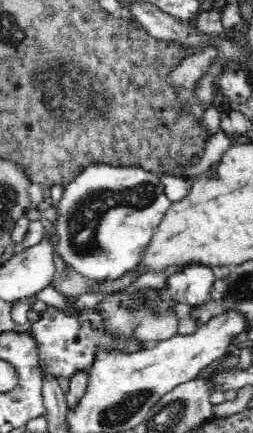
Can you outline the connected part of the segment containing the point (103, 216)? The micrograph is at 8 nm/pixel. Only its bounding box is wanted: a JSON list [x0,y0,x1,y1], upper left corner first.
[53,166,170,280]

